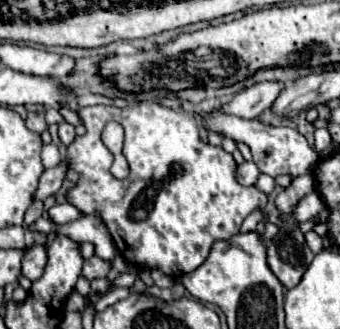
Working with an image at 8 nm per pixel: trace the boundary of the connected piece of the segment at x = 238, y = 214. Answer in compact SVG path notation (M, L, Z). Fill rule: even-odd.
M140 102L134 108L114 108L114 106L88 106L80 108L78 116L86 128L84 136L78 136L66 148L66 164L70 170L78 172L78 182L66 192L66 200L76 206L82 216L98 214L108 226L112 240L124 260L138 264L148 270L160 270L166 276L180 277L202 266L214 240L228 240L240 232L244 218L254 210L264 210L268 196L256 186L240 186L236 182L236 162L232 154L226 154L222 148L204 144L198 136L198 118L196 114L184 116L170 108L164 108L154 102ZM106 122L118 122L124 126L124 148L122 154L128 160L130 174L124 180L118 180L110 174L112 152L100 140L100 132Z

